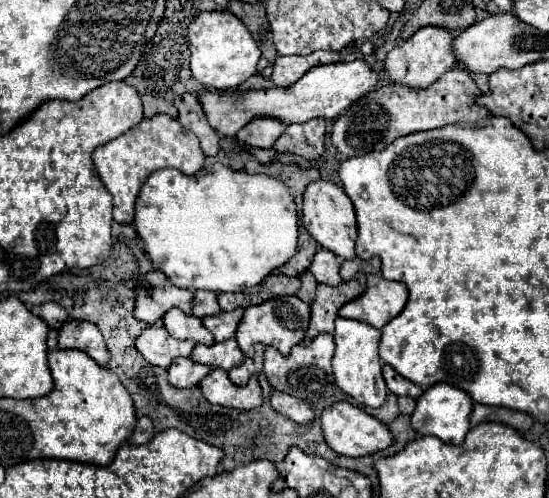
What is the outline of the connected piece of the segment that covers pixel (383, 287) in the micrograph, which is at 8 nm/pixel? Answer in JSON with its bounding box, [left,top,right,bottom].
[340,275,408,329]

